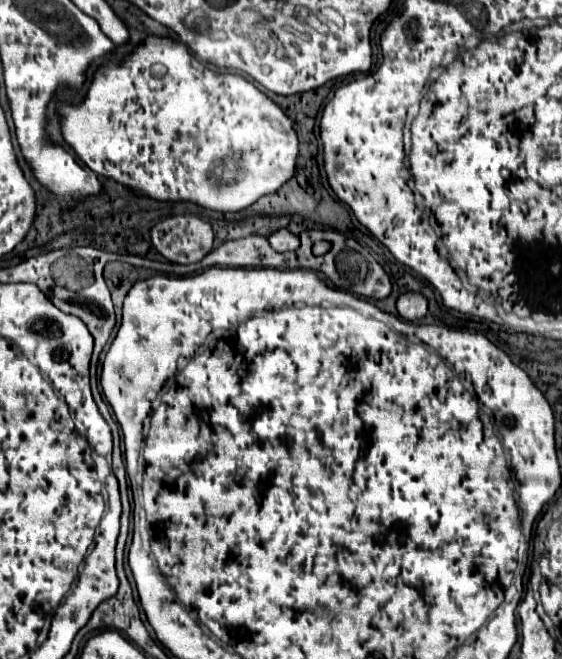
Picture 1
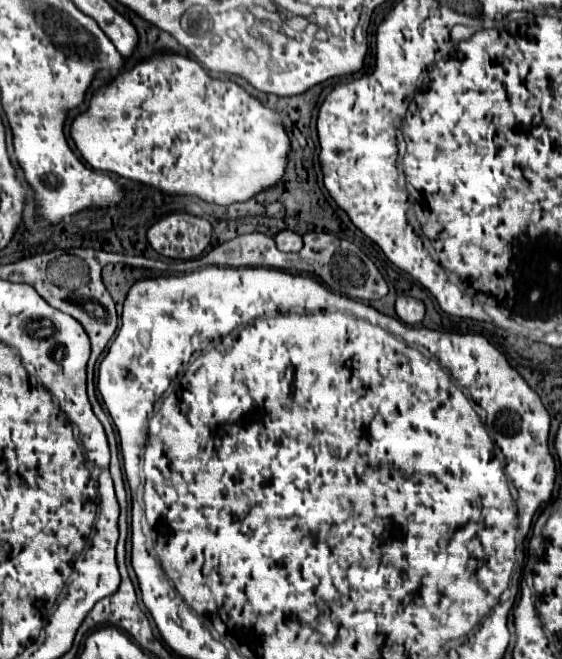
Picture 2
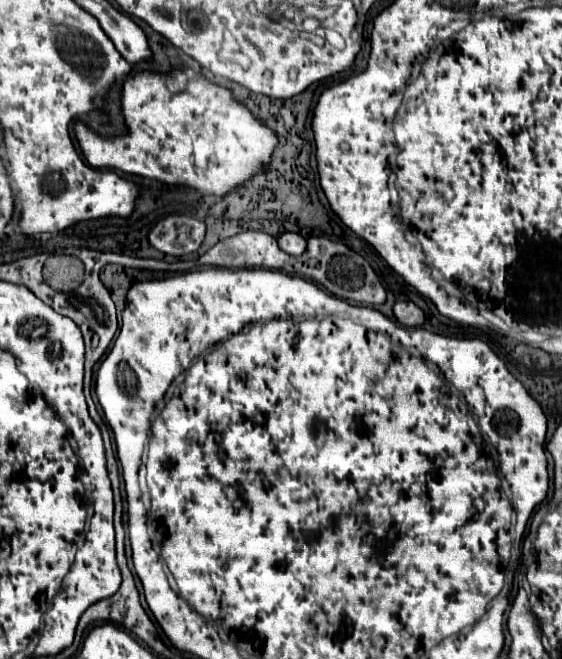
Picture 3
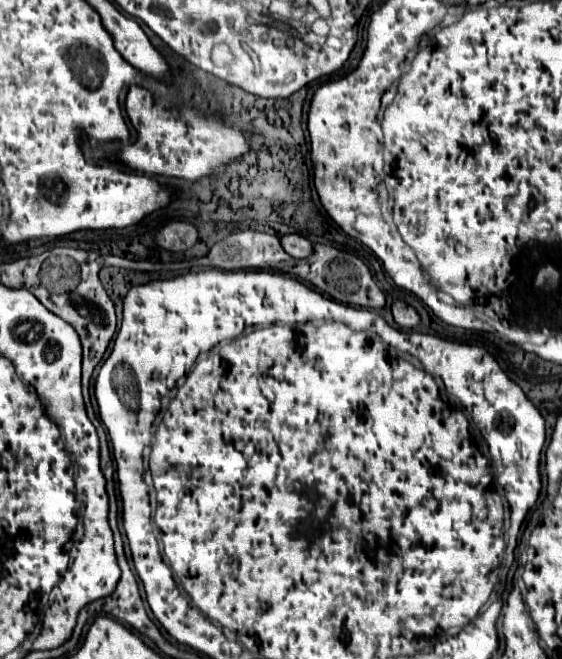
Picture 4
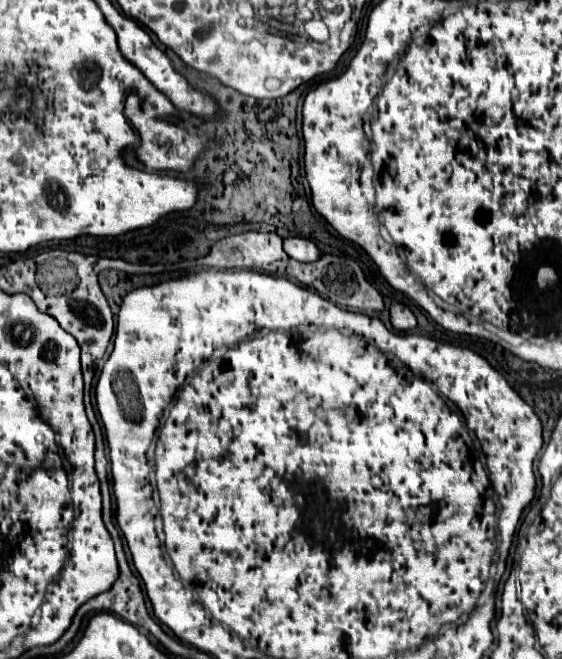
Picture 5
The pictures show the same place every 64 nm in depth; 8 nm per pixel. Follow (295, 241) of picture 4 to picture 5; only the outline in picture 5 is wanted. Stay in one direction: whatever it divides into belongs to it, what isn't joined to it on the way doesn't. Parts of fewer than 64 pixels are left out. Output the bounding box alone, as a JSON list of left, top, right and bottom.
[284,236,320,262]

